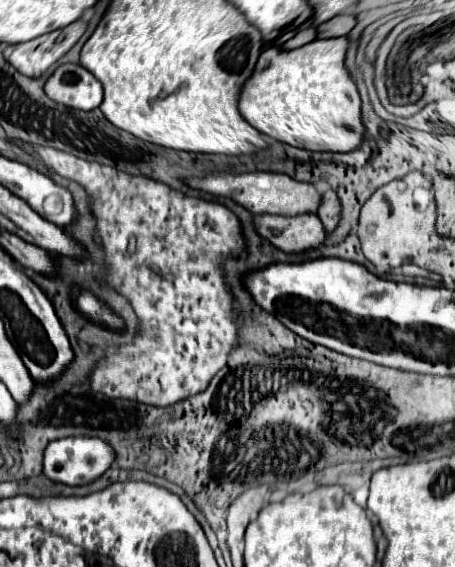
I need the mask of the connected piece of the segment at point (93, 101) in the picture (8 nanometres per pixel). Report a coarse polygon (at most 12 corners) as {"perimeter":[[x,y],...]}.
{"perimeter":[[62,63],[46,95],[72,109],[102,103],[102,85],[82,65]]}

